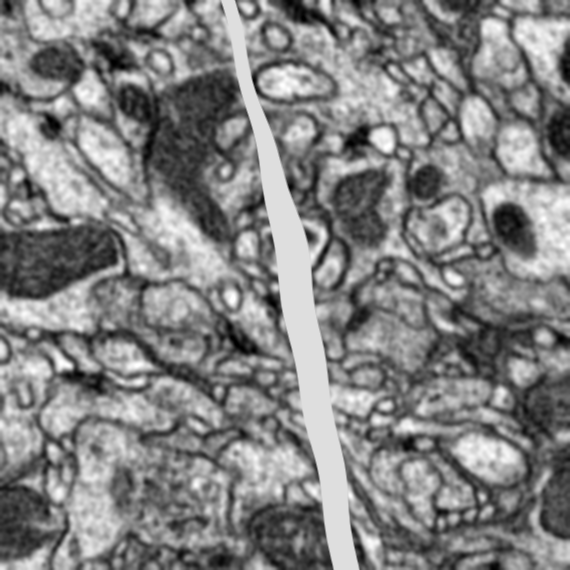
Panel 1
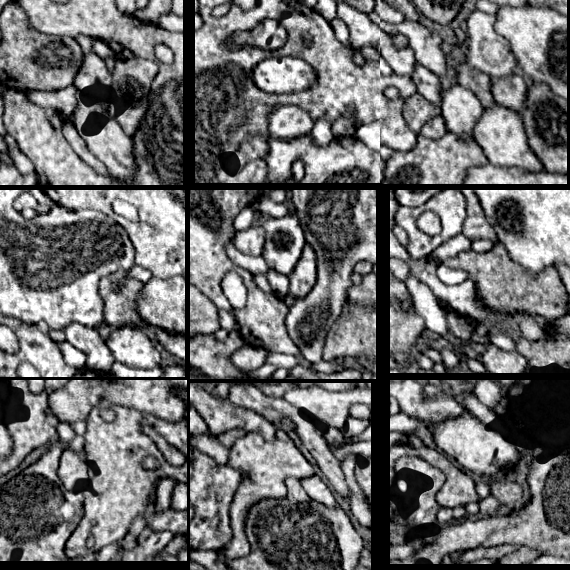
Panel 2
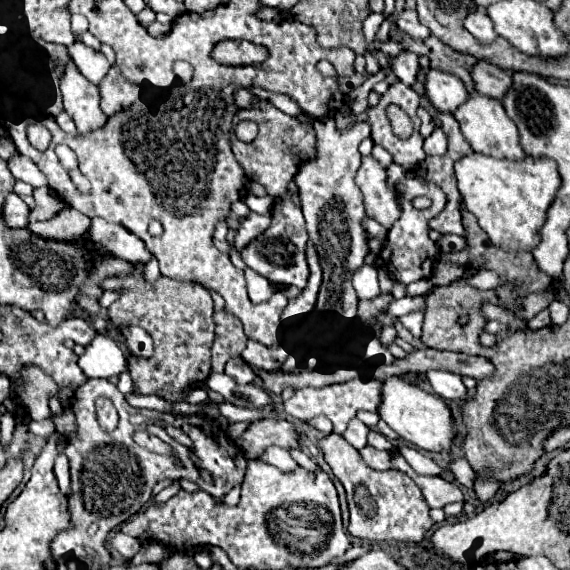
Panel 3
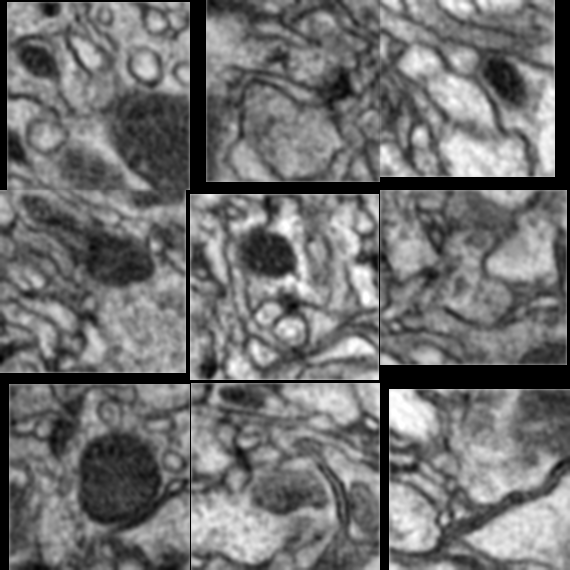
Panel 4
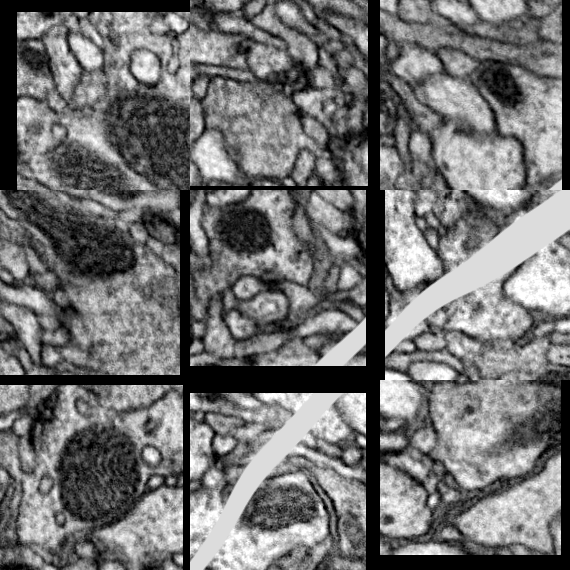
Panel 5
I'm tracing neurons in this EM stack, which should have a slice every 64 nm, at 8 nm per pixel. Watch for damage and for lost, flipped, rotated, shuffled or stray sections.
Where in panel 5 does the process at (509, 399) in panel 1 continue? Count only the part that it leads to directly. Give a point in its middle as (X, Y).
(439, 375)

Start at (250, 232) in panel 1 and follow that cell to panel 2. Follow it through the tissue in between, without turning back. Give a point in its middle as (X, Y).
(250, 242)

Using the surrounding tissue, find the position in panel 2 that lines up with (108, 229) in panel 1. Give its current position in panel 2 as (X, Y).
(116, 222)

